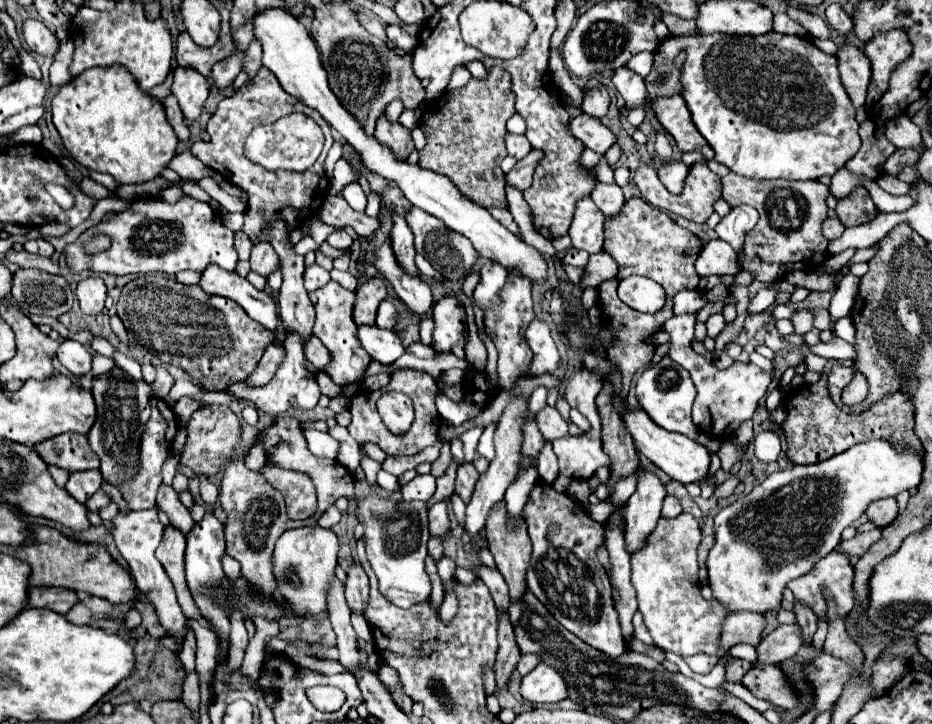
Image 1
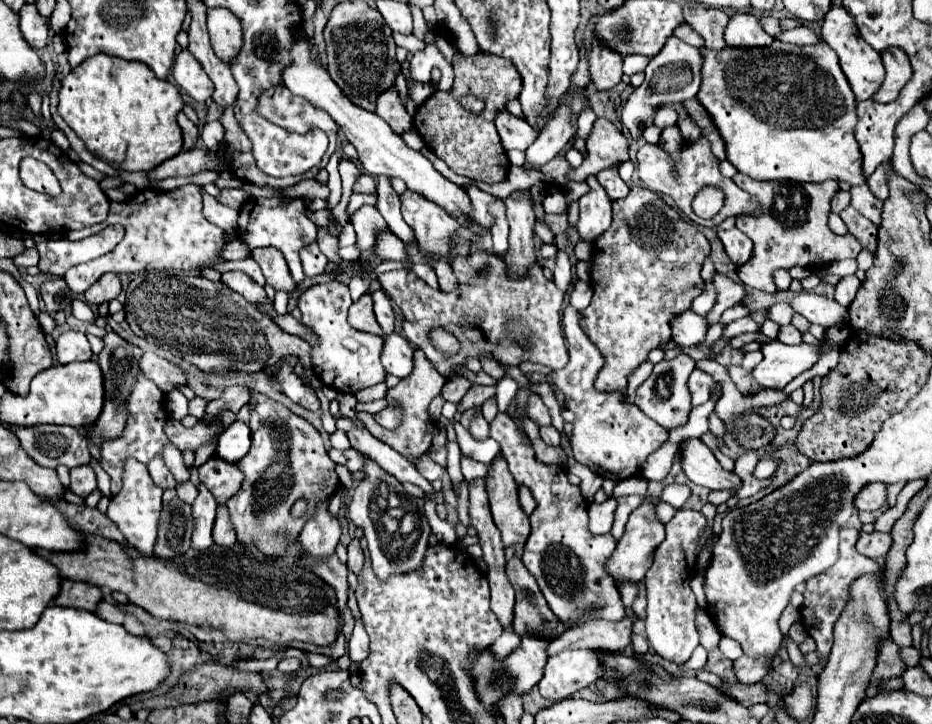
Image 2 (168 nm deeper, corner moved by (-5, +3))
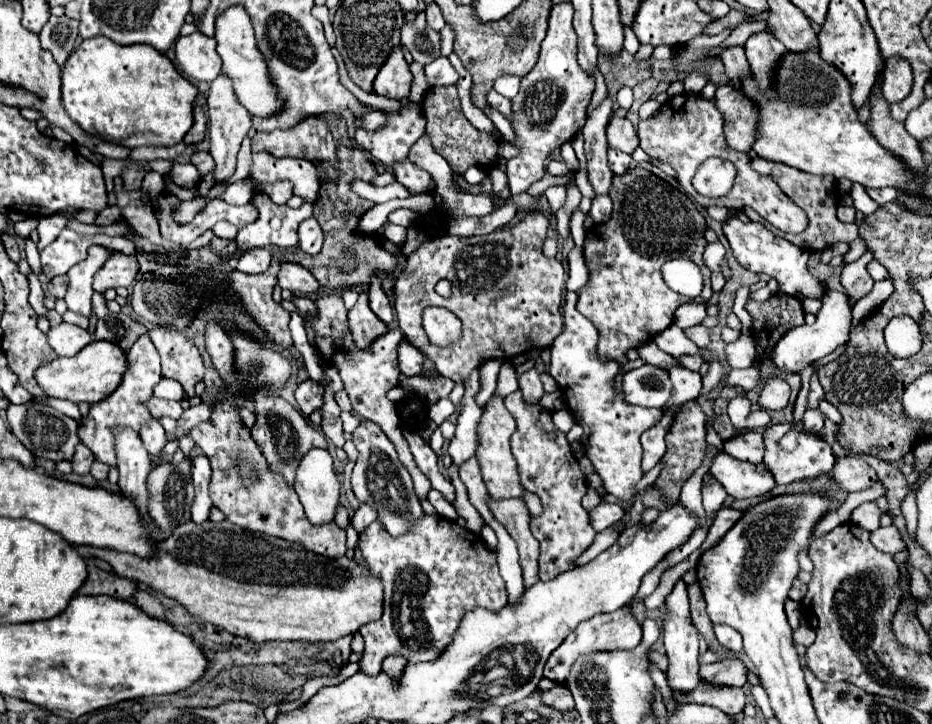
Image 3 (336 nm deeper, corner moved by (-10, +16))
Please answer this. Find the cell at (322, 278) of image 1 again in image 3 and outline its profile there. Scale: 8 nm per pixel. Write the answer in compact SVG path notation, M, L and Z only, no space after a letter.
M315 218L303 220L299 224L299 248L307 254L319 254L323 246L323 230Z

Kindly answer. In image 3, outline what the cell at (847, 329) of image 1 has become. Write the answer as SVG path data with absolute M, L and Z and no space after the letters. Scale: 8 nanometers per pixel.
M731 218L727 224L723 224L723 233L728 240L730 248L736 260L751 272L765 272L771 278L775 278L781 284L783 294L803 294L807 298L823 298L825 288L823 284L809 274L807 270L807 260L809 252L797 248L795 244L787 242L785 238L779 238L771 234L763 224L759 222L741 222L739 218Z

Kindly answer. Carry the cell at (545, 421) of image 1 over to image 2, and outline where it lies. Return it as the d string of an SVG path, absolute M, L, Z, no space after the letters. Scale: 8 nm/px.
M532 395L528 399L528 417L538 423L538 425L552 425L552 417L550 417L550 411L548 407L544 405L542 397L540 395Z

